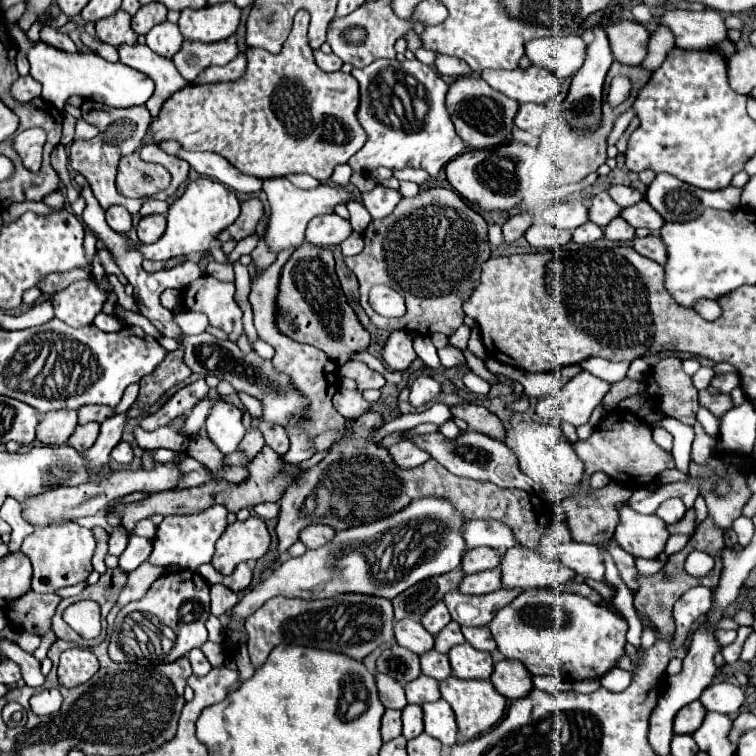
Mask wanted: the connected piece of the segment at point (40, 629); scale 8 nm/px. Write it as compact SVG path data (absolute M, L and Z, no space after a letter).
M29 591L15 603L7 607L9 623L15 629L43 635L51 629L51 617L55 613L55 607L59 603L59 595L39 595L35 591Z

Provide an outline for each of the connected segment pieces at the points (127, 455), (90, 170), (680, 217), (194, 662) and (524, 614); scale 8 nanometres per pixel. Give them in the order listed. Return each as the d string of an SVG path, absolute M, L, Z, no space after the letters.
M117 443L115 449L111 451L111 459L119 465L127 465L133 461L133 449L129 443Z
M85 99L83 105L81 105L81 113L83 113L83 119L95 127L99 127L99 135L91 141L75 141L71 145L71 153L69 153L69 161L71 161L71 167L75 171L79 171L91 185L97 201L101 203L103 209L109 209L111 205L123 205L131 215L139 213L141 209L141 203L139 199L127 199L123 195L117 193L115 189L115 175L117 175L117 163L123 155L127 153L133 153L133 151L139 151L141 159L143 161L149 161L149 163L161 163L165 165L165 169L171 173L171 179L175 185L169 185L165 191L161 191L159 195L155 195L155 199L167 199L169 195L173 195L177 191L177 187L187 179L187 173L189 173L189 163L173 157L173 155L167 155L163 149L159 149L159 145L149 145L149 143L143 143L145 139L145 131L151 123L151 117L149 117L149 111L145 107L129 107L129 109L115 109L115 107L107 107L103 103L95 103L95 101L89 101Z
M659 173L655 177L655 181L647 187L645 199L651 203L651 207L665 219L665 221L693 221L697 219L703 209L707 207L715 207L715 209L727 209L727 211L735 211L735 207L739 207L739 197L741 197L741 189L739 187L727 187L727 189L719 189L719 191L705 191L699 187L691 187L679 179L675 179L673 175L667 173Z
M193 649L189 655L189 661L191 661L191 667L193 667L193 673L195 675L207 675L211 671L211 665L207 661L207 657L203 655L201 649Z
M529 589L523 591L517 599L505 605L495 619L491 621L491 633L505 655L505 659L521 661L531 675L555 675L567 681L585 681L585 679L601 679L607 671L617 667L617 661L625 655L625 633L627 621L611 611L605 605L595 605L589 599L569 593L563 589Z

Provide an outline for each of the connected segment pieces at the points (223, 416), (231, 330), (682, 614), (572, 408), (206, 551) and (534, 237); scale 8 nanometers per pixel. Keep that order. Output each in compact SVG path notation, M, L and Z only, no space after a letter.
M213 401L207 417L207 433L221 453L233 453L245 435L243 413L227 401Z
M203 275L185 289L183 303L189 311L205 313L213 327L223 329L231 341L237 341L243 333L243 323L241 309L233 295L233 283L223 283L211 275Z
M693 587L689 589L677 603L673 609L675 615L675 623L677 623L677 631L673 635L673 643L681 645L687 641L689 631L693 629L693 625L699 621L699 617L703 617L707 611L711 609L711 589L709 587Z
M581 371L577 377L567 381L559 393L561 409L563 409L561 421L571 423L573 427L585 425L593 409L603 401L607 391L609 391L609 383L587 371Z
M213 505L211 509L197 515L171 515L157 527L153 553L149 563L153 565L179 565L183 569L195 571L199 565L209 563L215 553L215 541L223 535L227 527L227 509L223 505Z
M533 223L527 233L525 233L527 241L531 247L535 247L537 251L545 251L551 247L561 247L565 243L571 241L571 231L559 229L559 227L551 227L547 223Z

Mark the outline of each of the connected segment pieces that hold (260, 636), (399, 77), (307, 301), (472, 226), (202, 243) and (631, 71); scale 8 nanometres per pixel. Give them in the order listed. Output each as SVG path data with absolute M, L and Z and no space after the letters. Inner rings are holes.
M337 595L335 599L323 599L323 601L301 601L301 599L275 597L271 601L267 601L261 609L257 609L253 615L247 617L245 629L249 633L249 643L247 643L249 657L255 667L261 667L265 663L267 655L271 653L271 649L281 643L337 651L337 653L345 653L345 655L361 661L369 653L373 653L379 645L393 639L393 605L389 599L369 597L369 595Z
M377 59L363 69L353 69L351 75L361 87L361 105L359 105L359 123L367 131L367 143L359 153L349 159L353 171L369 173L377 167L403 169L415 167L425 169L435 177L451 159L463 151L463 141L455 133L451 117L445 109L447 83L435 73L433 67L419 63L417 59L401 63L397 59ZM395 87L405 91L399 95L401 105L393 107ZM375 99L379 99L387 113L375 113Z
M303 243L295 249L289 263L283 267L283 273L279 275L279 295L275 307L275 325L279 327L279 331L283 331L283 335L299 343L319 347L339 367L349 361L355 353L365 351L371 343L369 331L365 331L365 327L359 323L339 285L339 279L335 275L333 253L325 247Z
M439 187L439 189L419 191L415 197L409 197L409 199L401 199L389 217L369 223L367 231L363 233L363 239L365 239L365 249L355 257L345 257L343 261L359 279L359 293L361 293L359 303L365 309L365 313L369 315L371 323L379 329L387 329L387 331L403 329L415 335L431 335L431 333L451 335L455 333L455 329L465 319L461 305L471 295L475 285L479 285L481 263L485 263L491 255L485 219L479 213L475 213L469 205L465 205L465 201L453 189ZM379 283L401 291L407 303L407 315L399 319L387 319L387 317L377 315L369 307L367 303L369 289Z
M201 177L189 183L185 193L179 199L175 199L173 205L169 207L167 229L163 237L151 245L141 245L139 241L135 241L133 247L139 249L143 259L151 261L167 261L171 257L189 255L193 251L207 251L211 247L211 241L217 239L217 235L225 231L237 217L239 217L239 201L235 193L217 181Z
M614 61L612 63L613 66L610 67L604 83L603 94L609 92L609 87L611 81L616 76L625 76L629 77L631 81L633 81L633 91L639 91L647 81L649 81L649 77L651 77L651 71L647 71L647 69L643 69L641 65L637 66L629 66L629 65L619 65L619 62Z

